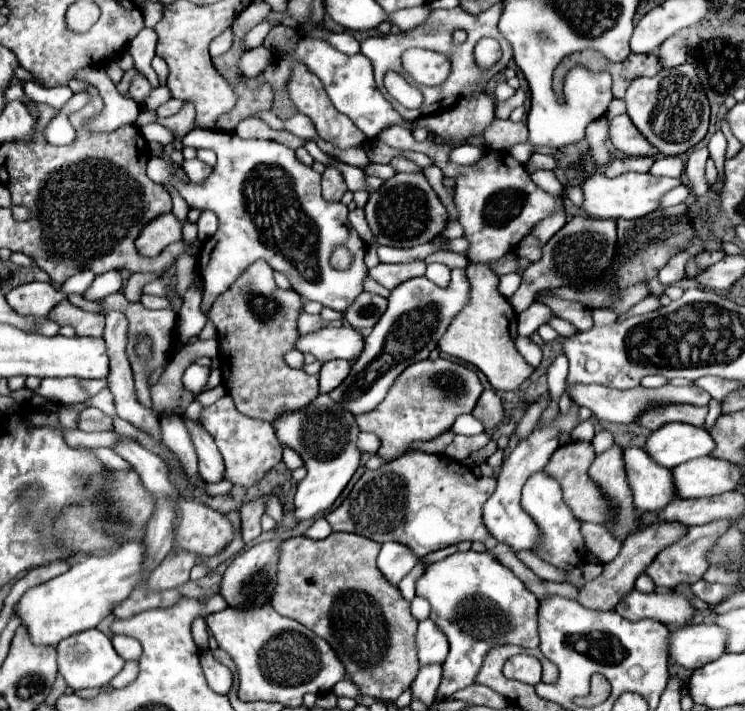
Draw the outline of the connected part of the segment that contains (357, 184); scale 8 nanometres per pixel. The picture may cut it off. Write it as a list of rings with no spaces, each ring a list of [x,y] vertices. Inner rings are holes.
[[[336,160],[334,166],[344,174],[344,180],[346,180],[346,184],[348,184],[348,190],[350,190],[350,192],[358,192],[358,190],[366,190],[368,194],[372,192],[372,188],[366,184],[366,174],[364,174],[362,168],[356,168],[356,166],[338,162],[338,160]]]

